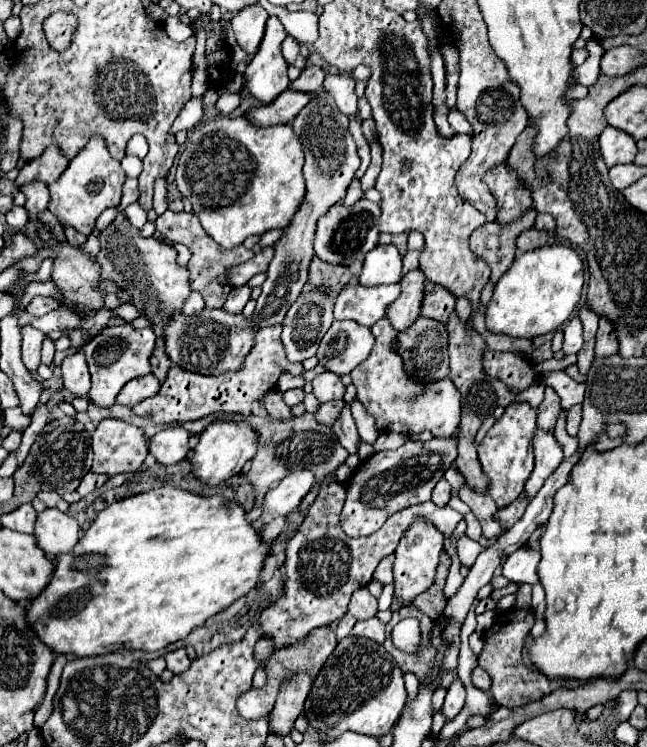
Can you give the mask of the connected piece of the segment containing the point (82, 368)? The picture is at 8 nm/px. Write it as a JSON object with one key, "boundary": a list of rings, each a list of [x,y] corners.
{"boundary":[[[83,351],[67,355],[63,359],[61,373],[63,373],[63,385],[67,391],[71,391],[77,397],[87,397],[87,391],[91,387],[91,377],[89,377]]]}

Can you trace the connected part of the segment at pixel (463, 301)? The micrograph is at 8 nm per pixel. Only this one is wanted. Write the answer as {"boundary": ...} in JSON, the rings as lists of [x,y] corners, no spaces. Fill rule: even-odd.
{"boundary":[[[457,298],[455,311],[459,319],[466,322],[471,314],[471,306],[467,298]]]}

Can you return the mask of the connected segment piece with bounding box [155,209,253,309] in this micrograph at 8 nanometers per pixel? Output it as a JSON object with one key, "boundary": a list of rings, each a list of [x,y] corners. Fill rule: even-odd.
{"boundary":[[[167,209],[163,215],[157,217],[155,225],[157,225],[157,231],[165,239],[169,239],[173,243],[183,243],[183,245],[187,245],[191,249],[191,261],[187,265],[191,289],[195,289],[195,291],[199,291],[203,295],[207,307],[211,307],[211,309],[223,307],[223,303],[225,303],[225,299],[227,299],[227,295],[231,291],[231,285],[225,279],[227,267],[229,265],[239,265],[239,263],[251,259],[253,257],[253,251],[251,249],[245,249],[243,245],[233,247],[233,249],[219,247],[211,237],[207,237],[207,233],[203,231],[199,219],[193,213],[175,213],[175,211],[169,211]]]}

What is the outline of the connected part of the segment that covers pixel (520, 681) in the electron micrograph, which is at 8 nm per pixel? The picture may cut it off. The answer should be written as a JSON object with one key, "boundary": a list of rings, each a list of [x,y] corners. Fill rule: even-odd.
{"boundary":[[[509,609],[505,613],[499,613],[497,623],[487,631],[485,645],[479,653],[479,667],[483,667],[491,675],[493,685],[491,685],[489,693],[501,707],[513,709],[513,707],[525,705],[529,701],[539,701],[541,697],[545,697],[549,693],[549,679],[545,679],[545,675],[541,675],[541,673],[531,671],[529,667],[525,667],[523,657],[521,657],[523,639],[531,631],[533,621],[535,621],[535,617],[533,617],[531,609]]]}

